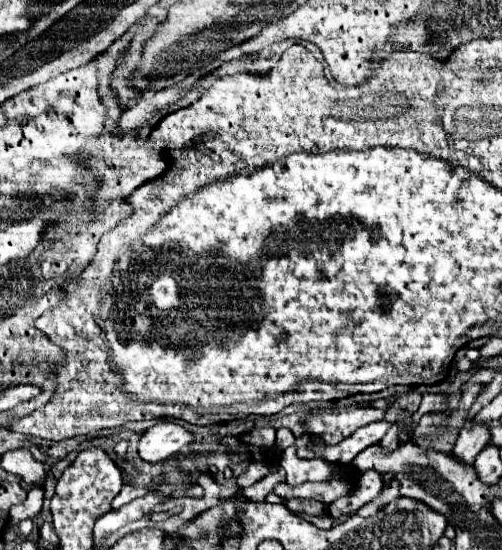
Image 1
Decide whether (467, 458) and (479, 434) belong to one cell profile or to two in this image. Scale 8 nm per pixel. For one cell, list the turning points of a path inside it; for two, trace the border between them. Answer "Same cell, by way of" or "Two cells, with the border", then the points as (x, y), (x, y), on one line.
Same cell, by way of (469, 447)

